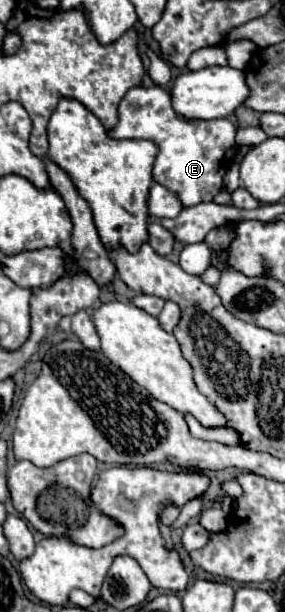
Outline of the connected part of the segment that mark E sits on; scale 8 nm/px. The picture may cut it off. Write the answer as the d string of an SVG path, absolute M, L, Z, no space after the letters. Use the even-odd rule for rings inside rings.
M162 86L152 88L132 88L122 98L120 120L108 134L112 138L146 138L158 146L158 156L154 162L152 178L176 192L184 206L194 206L200 202L212 202L212 198L222 190L222 178L232 164L236 150L236 126L228 118L218 120L186 120L172 108L170 92Z

